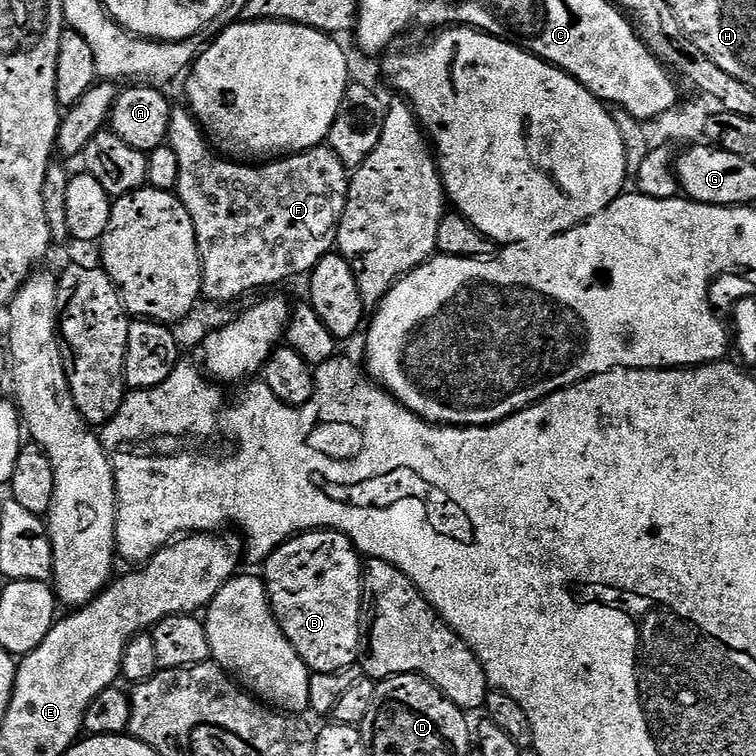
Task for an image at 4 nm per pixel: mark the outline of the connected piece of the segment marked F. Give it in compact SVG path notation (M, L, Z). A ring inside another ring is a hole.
M184 106L172 109L166 144L178 157L178 182L174 191L194 222L200 269L204 275L202 296L205 301L232 304L259 288L272 288L291 276L311 273L320 259L336 248L336 231L346 210L350 172L332 148L310 148L259 166L229 160L217 153L196 117ZM220 264L248 264L248 269L245 272L227 272L220 268Z

